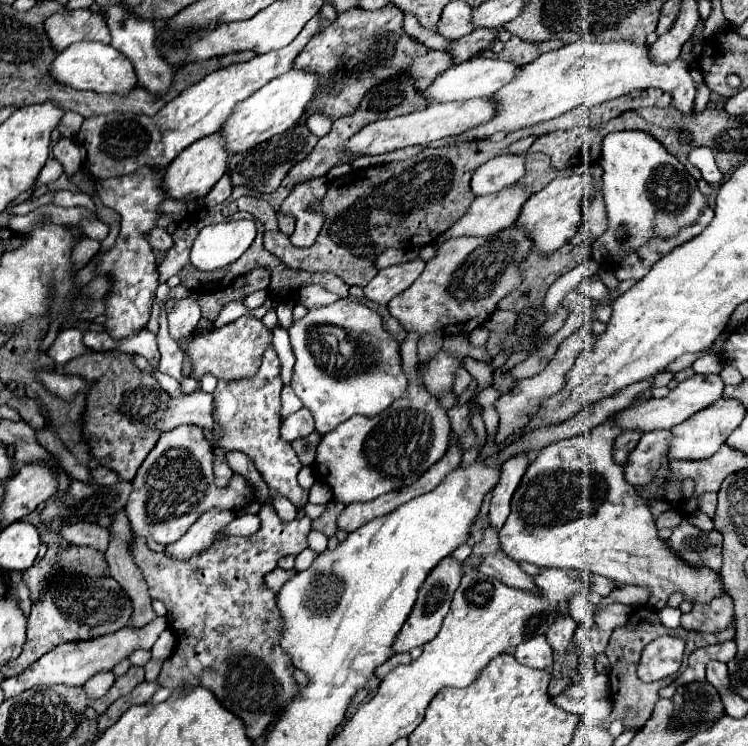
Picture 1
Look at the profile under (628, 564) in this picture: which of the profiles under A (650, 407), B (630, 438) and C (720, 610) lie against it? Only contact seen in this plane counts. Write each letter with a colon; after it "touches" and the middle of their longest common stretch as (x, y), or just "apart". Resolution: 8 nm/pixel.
A: touches (618, 425)
B: touches (612, 451)
C: touches (708, 602)

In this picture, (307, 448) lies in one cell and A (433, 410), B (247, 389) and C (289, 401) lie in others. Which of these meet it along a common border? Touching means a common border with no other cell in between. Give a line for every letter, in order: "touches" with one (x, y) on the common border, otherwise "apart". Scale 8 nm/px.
A: touches (316, 450)
B: touches (296, 454)
C: apart

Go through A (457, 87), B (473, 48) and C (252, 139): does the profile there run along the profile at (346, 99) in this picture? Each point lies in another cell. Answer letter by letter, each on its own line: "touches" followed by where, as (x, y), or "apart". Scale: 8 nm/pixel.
A: touches (436, 77)
B: touches (450, 56)
C: touches (315, 90)

